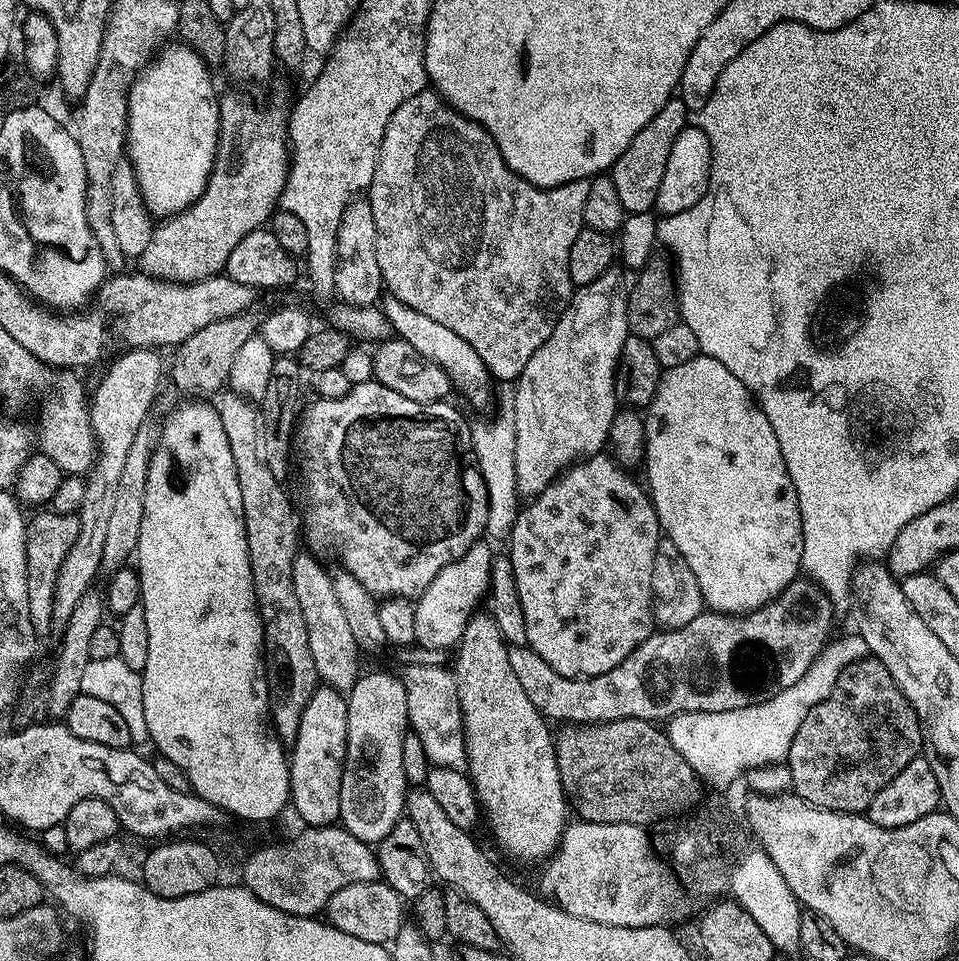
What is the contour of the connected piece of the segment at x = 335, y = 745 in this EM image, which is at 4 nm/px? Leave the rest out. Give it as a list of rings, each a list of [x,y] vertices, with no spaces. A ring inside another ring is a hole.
[[[327,686],[317,687],[312,693],[306,710],[302,712],[302,723],[298,738],[290,745],[290,804],[310,828],[321,828],[336,824],[340,819],[340,795],[342,794],[342,770],[346,758],[346,718],[348,701],[345,693]]]

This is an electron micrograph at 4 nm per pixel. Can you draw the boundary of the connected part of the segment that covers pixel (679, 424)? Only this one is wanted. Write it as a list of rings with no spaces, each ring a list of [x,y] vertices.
[[[703,354],[690,358],[690,362],[682,362],[682,366],[663,369],[660,385],[654,394],[651,404],[647,405],[644,416],[644,459],[642,468],[648,471],[646,491],[652,498],[652,505],[660,523],[660,531],[674,546],[678,546],[678,554],[686,558],[686,566],[694,570],[694,578],[698,578],[698,590],[702,590],[705,605],[713,612],[727,612],[729,616],[739,616],[752,612],[769,604],[777,594],[786,590],[793,580],[801,575],[804,559],[804,539],[802,538],[802,518],[798,510],[798,498],[792,485],[790,474],[786,470],[786,462],[780,453],[778,438],[770,426],[770,418],[766,418],[763,408],[756,397],[744,385],[744,381],[734,378],[722,362]]]

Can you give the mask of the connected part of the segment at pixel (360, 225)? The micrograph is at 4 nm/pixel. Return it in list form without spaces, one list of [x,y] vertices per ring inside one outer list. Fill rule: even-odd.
[[[357,198],[348,203],[338,226],[335,293],[346,304],[375,305],[384,291],[382,270],[378,266],[378,230],[374,226],[374,210],[366,198]]]

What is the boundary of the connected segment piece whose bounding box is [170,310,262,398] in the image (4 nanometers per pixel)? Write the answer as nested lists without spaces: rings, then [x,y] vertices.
[[[249,310],[242,314],[234,314],[230,318],[218,318],[218,322],[210,322],[210,326],[202,326],[198,334],[190,334],[190,338],[183,340],[175,349],[176,357],[173,358],[172,364],[170,360],[170,380],[172,376],[173,386],[178,391],[185,392],[185,397],[188,398],[195,397],[197,394],[208,394],[204,392],[219,393],[228,383],[228,375],[234,358],[238,355],[238,349],[242,347],[242,342],[246,342],[246,338],[257,335],[261,319],[261,313]]]

